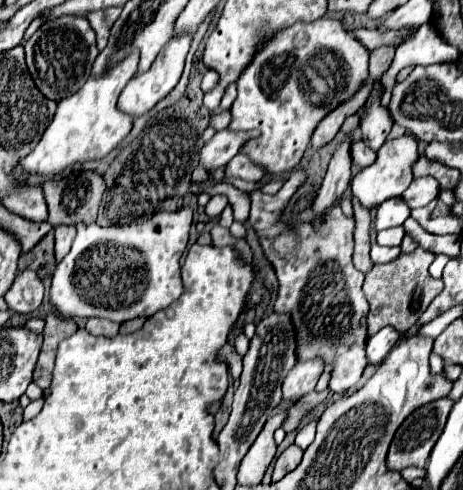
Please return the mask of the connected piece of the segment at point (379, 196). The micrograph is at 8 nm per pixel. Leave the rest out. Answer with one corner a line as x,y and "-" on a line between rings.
408,134
388,140
380,150
378,150
378,158
374,164
362,168
356,176
354,176
354,196
362,202
362,206
370,208
370,206
378,206
380,202
384,202
386,198
394,198
400,196
406,186
410,186
412,182
412,166
414,162
418,162
418,144
416,138
410,138

